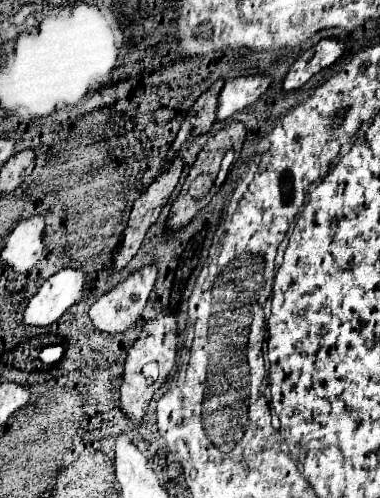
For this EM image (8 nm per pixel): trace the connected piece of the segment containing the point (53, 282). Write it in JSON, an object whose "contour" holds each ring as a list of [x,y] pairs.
{"contour":[[[60,269],[58,273],[48,277],[38,293],[28,301],[24,309],[24,323],[30,327],[46,327],[58,321],[60,315],[82,297],[90,281],[92,277],[82,269]]]}

